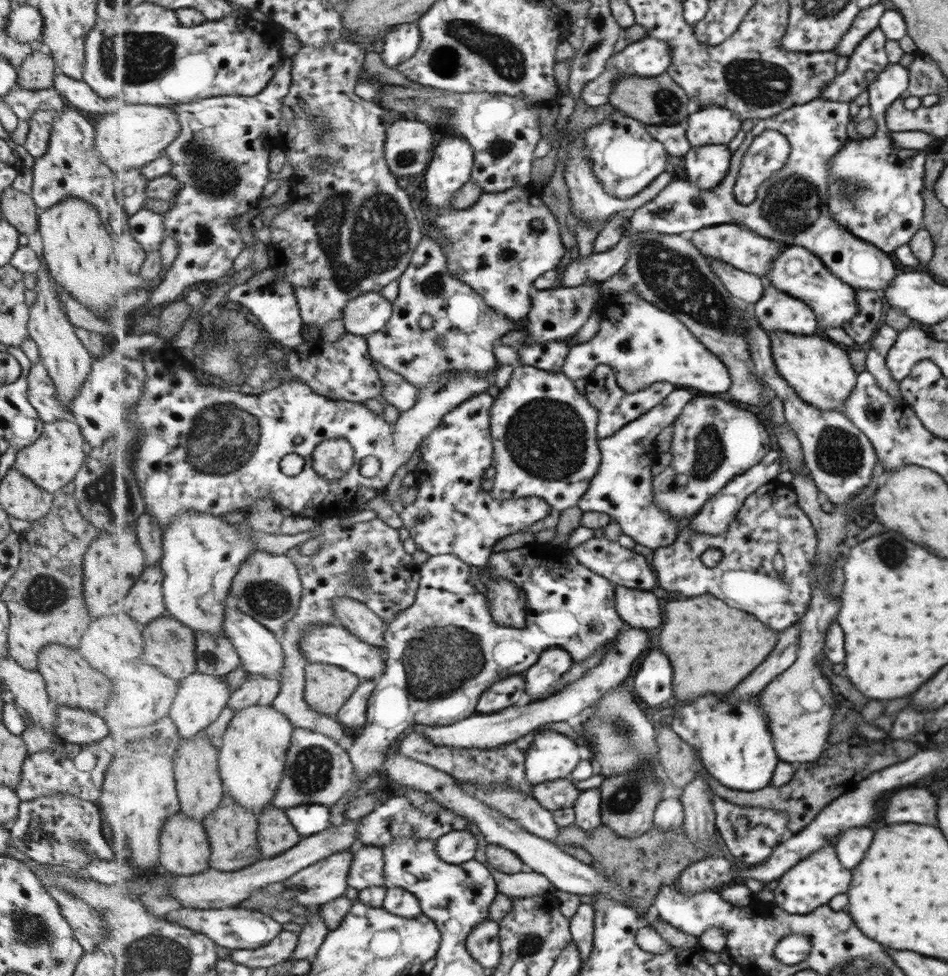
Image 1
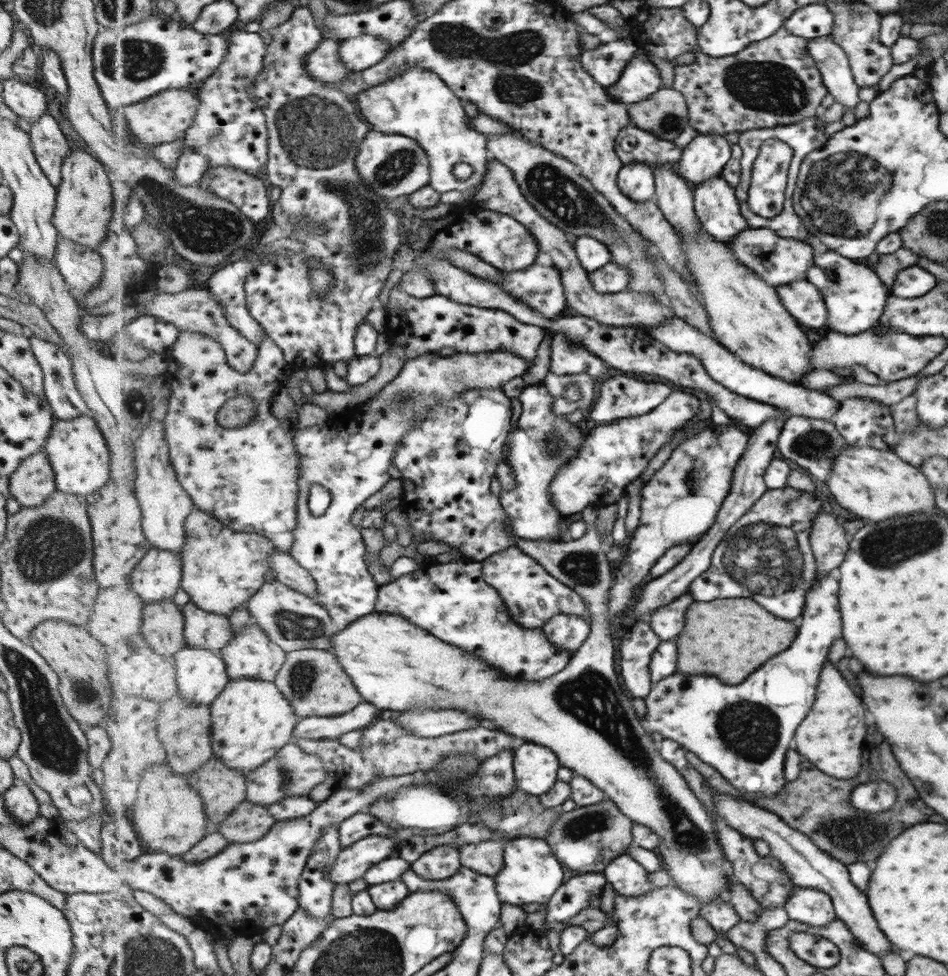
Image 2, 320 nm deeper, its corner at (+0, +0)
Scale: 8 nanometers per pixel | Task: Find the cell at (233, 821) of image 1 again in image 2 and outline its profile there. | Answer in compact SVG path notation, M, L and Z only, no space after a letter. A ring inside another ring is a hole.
M211 757L199 772L187 778L202 796L207 806L209 832L219 832L220 822L229 818L235 808L247 801L247 778L244 772L233 770L217 757Z

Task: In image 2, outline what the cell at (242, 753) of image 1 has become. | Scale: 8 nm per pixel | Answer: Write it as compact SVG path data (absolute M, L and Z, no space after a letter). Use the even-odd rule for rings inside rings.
M231 679L209 707L213 720L214 754L233 770L249 774L269 763L283 747L294 742L294 730L300 717L275 681Z

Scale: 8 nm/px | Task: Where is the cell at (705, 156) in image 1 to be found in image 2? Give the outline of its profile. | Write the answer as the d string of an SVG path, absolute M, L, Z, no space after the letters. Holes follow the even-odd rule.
M722 176L694 186L694 205L704 229L715 240L730 242L750 228L733 188Z

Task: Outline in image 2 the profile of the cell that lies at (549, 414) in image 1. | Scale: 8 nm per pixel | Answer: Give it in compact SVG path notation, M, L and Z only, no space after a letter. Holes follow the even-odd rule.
M542 383L525 385L518 397L522 413L510 434L510 455L505 460L512 470L516 486L511 491L501 491L500 499L514 532L529 540L554 540L560 535L560 522L568 519L554 505L550 484L560 468L578 455L587 436L577 424L569 424L565 415L559 416L554 412L555 399Z

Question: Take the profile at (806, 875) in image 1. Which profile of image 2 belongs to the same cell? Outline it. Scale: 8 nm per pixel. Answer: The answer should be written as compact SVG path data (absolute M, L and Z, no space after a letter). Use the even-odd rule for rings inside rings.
M795 886L783 909L789 919L811 926L826 926L836 919L830 896L815 888Z

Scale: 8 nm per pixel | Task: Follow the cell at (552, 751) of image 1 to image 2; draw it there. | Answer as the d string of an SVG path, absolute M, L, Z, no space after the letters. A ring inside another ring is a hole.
M526 742L514 750L514 768L518 788L540 798L555 787L562 765L550 748Z

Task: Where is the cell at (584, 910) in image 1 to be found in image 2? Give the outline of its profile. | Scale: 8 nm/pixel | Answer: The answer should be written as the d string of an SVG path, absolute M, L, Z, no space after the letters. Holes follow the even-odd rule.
M583 873L571 877L552 896L547 917L555 922L569 922L585 908L592 907L596 896L603 894L608 880L604 873Z

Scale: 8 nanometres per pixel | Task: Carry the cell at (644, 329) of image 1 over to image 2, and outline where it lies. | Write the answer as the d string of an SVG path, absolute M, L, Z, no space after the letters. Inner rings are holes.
M675 316L673 319L667 319L667 323L661 325L661 327L649 327L646 329L653 337L663 341L666 344L665 346L671 348L673 352L685 352L685 354L689 353L697 356L707 369L707 372L717 382L720 382L723 386L737 394L784 408L790 416L805 416L809 419L827 422L833 420L833 414L836 412L839 402L829 397L825 392L788 383L781 380L778 376L771 376L771 373L742 362L729 349L723 347L719 341L695 328L694 325L688 324L680 317Z

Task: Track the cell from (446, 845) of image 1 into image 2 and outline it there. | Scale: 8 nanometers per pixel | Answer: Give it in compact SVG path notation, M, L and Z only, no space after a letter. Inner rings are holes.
M439 846L412 862L412 869L425 880L447 880L462 867L460 849Z

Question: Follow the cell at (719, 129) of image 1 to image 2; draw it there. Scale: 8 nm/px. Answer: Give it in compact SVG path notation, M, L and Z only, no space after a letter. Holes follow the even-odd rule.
M699 133L684 148L678 172L690 184L697 185L722 172L731 160L731 144L724 135Z

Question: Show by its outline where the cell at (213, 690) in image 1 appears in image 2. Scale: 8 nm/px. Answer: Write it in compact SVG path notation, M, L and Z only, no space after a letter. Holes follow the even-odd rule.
M187 644L173 656L177 682L188 703L211 706L230 683L226 660L211 649Z

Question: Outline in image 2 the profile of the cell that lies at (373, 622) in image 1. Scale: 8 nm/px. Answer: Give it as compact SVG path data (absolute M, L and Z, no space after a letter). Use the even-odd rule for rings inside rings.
M277 550L269 559L271 571L275 573L275 579L290 586L310 597L316 598L317 583L307 568L297 562L297 559L289 552L282 553Z

